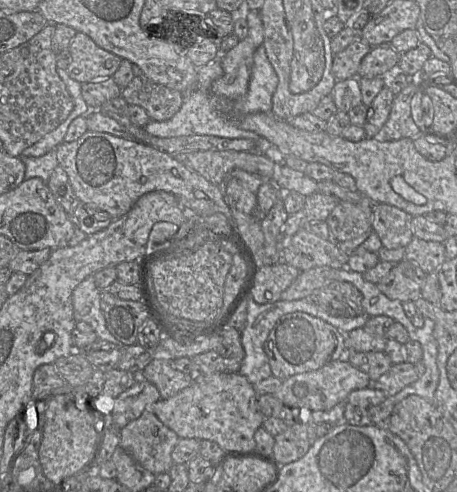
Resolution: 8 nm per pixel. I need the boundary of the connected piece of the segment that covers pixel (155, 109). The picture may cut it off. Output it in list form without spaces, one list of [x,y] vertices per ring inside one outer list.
[[[135,76],[122,89],[121,96],[129,105],[145,109],[151,120],[162,122],[171,119],[181,108],[183,94],[147,78]]]

